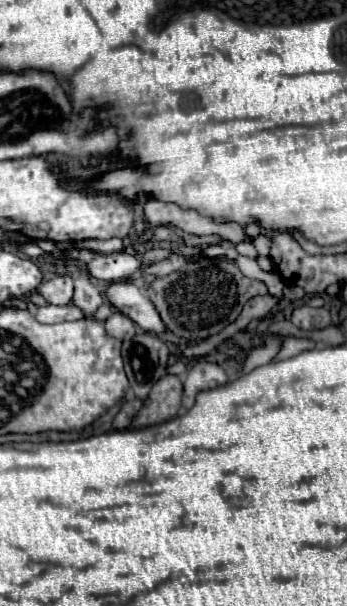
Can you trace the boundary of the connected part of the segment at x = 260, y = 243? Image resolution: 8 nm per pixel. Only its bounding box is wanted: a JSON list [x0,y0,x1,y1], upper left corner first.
[253,234,271,256]

